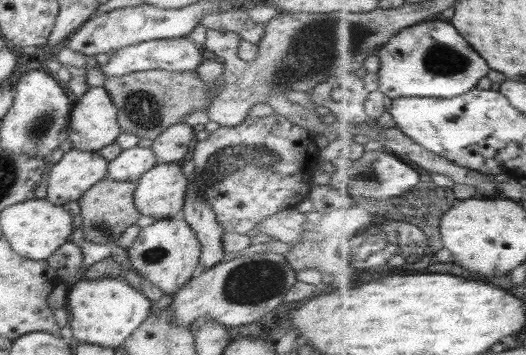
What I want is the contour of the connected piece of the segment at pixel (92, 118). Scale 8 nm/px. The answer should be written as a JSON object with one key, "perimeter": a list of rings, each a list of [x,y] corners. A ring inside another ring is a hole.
{"perimeter":[[[87,88],[71,103],[68,140],[75,149],[96,152],[122,133],[117,125],[117,108],[105,88]]]}

